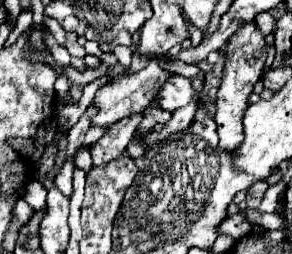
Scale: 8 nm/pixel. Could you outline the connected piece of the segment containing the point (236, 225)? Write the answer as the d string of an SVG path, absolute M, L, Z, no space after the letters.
M235 214L235 216L225 218L221 222L221 226L219 226L219 234L227 234L227 236L233 236L233 238L247 236L249 232L251 232L251 224L241 214Z

